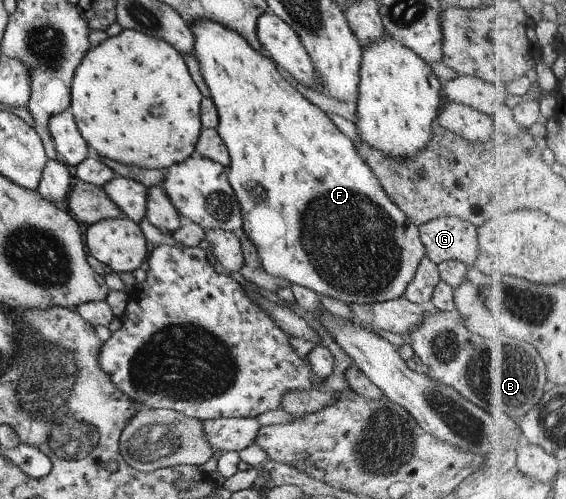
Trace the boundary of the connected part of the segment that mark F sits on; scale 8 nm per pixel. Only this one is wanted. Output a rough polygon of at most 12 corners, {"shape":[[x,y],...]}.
{"shape":[[189,24],[272,276],[403,294],[424,247],[353,142],[239,32]]}

